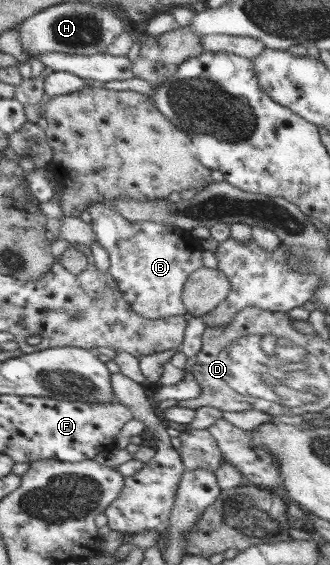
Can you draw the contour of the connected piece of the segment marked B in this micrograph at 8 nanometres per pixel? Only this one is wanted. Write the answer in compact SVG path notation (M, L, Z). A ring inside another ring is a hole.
M107 203L89 205L87 210L97 244L109 253L108 273L116 279L123 298L129 301L131 308L153 320L187 315L182 292L189 275L204 266L200 239L188 230L171 225L151 221L129 222Z

